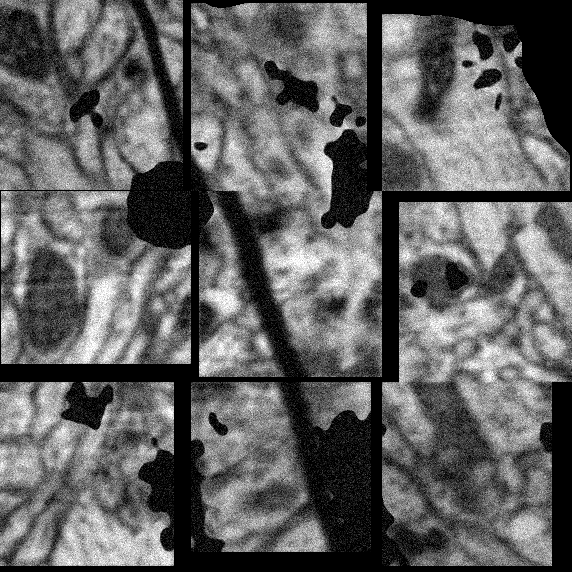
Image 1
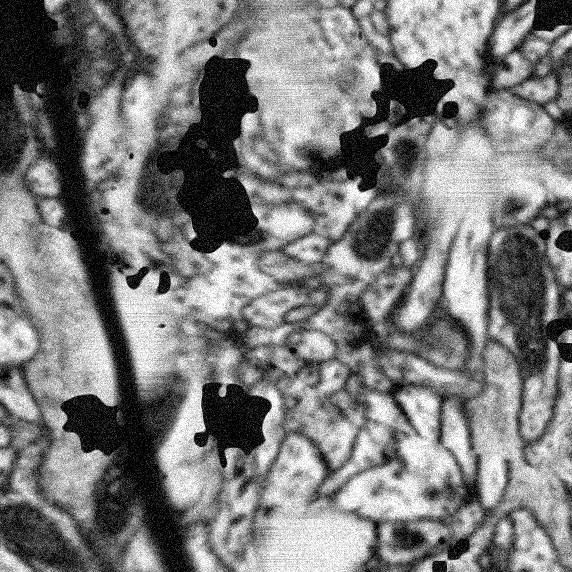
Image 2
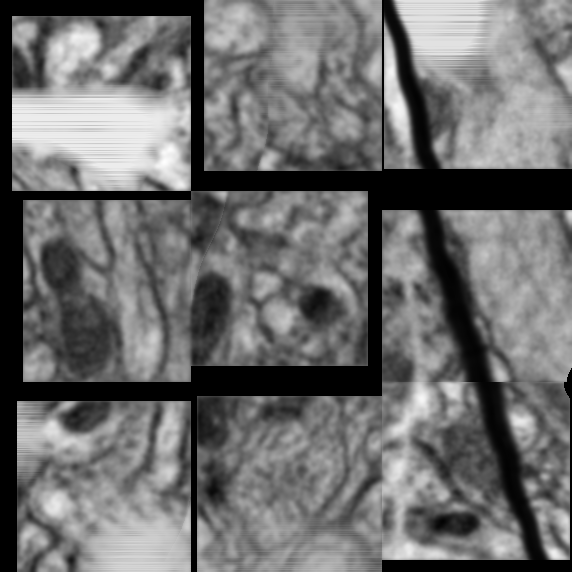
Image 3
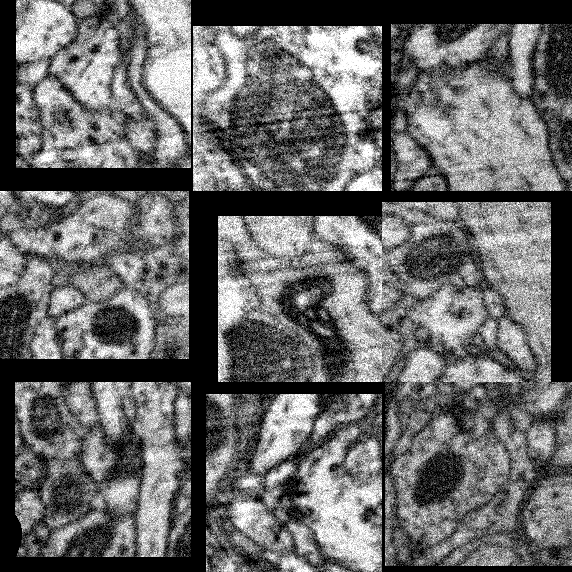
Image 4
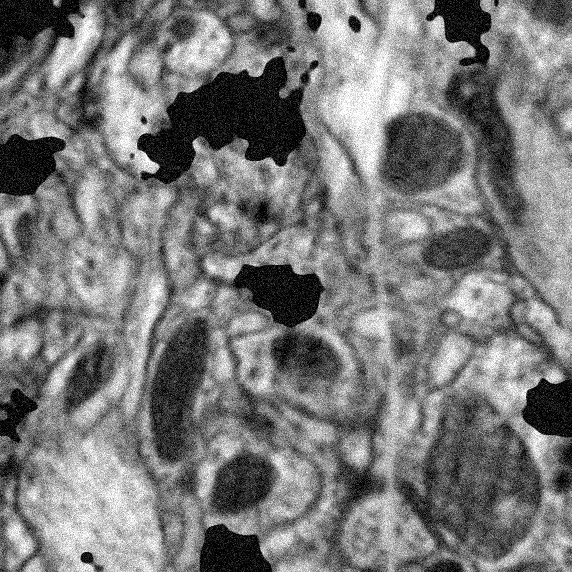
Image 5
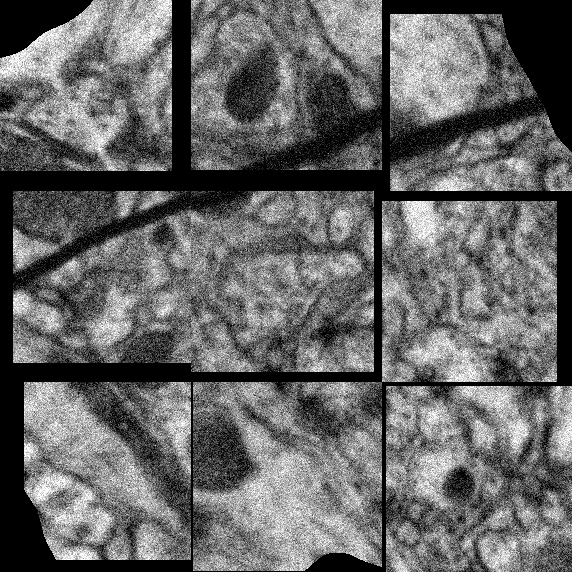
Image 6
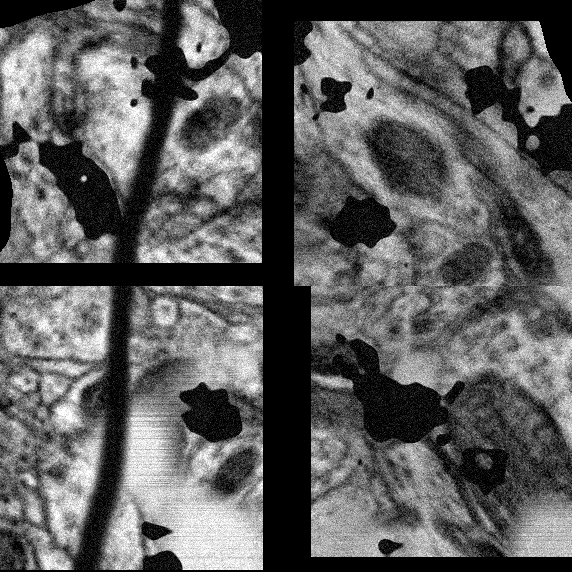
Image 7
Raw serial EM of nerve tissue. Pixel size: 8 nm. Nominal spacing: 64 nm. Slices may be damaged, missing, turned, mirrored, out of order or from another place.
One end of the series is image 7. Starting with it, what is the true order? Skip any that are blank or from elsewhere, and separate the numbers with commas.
7, 6, 5, 4, 3, 2, 1

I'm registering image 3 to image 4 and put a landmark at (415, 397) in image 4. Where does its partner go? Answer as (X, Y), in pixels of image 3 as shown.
(261, 402)

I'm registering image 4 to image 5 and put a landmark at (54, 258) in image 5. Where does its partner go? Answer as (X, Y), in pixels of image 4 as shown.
(67, 437)

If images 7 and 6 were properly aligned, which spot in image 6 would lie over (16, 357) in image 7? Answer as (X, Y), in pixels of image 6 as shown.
(517, 153)

